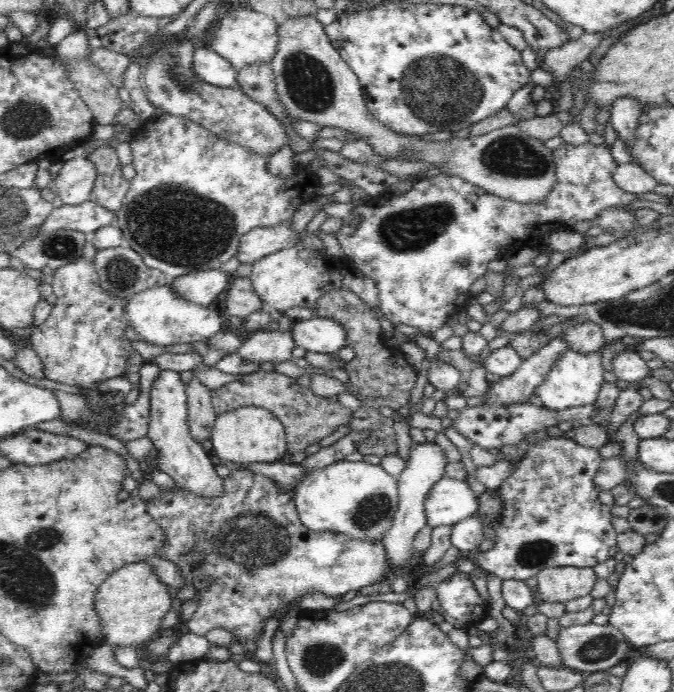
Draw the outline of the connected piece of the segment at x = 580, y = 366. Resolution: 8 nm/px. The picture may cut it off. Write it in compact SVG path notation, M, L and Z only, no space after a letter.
M572 349L560 354L560 358L552 364L544 382L536 387L535 394L540 398L544 407L550 410L566 410L574 406L595 404L604 382L604 368L602 367L601 351L594 354L580 354Z

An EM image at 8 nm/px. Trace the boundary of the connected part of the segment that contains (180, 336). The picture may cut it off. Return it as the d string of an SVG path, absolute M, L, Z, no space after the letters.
M169 284L135 294L126 306L129 326L144 342L162 346L204 341L222 330L221 317L221 312L216 309L180 299L180 294L176 294Z

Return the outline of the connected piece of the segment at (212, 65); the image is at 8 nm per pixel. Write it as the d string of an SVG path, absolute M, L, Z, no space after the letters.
M197 46L192 70L195 70L200 80L220 87L232 87L237 81L238 70L208 46Z

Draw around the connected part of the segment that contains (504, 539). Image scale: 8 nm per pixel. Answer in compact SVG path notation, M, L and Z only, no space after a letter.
M552 431L547 439L544 439L536 444L532 444L532 448L520 458L520 460L514 465L512 473L502 481L501 485L497 488L500 492L500 500L502 501L502 512L499 516L501 518L500 524L497 529L494 529L495 540L488 543L486 547L478 548L474 556L477 560L477 566L484 569L487 573L495 574L502 580L516 579L526 580L532 578L547 568L558 567L558 566L575 566L580 568L593 567L600 562L606 562L608 558L613 558L614 554L618 552L617 547L617 533L612 527L611 507L604 505L598 500L598 492L601 490L596 487L594 478L600 464L602 462L600 457L600 449L598 448L587 448L577 444L574 439L565 438L564 435L558 431Z

